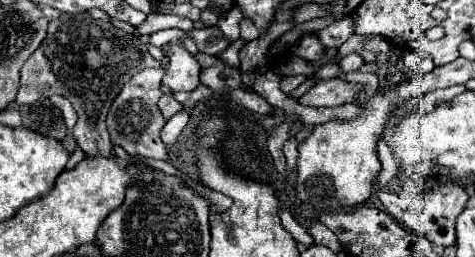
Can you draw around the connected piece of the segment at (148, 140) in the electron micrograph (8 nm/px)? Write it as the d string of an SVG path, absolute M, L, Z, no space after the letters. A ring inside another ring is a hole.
M151 67L139 71L131 81L121 89L117 99L113 101L109 115L107 115L107 127L111 133L111 141L115 145L121 145L129 155L143 155L147 159L161 159L169 161L169 151L163 145L159 133L165 125L165 117L161 115L157 103L161 99L161 77L165 69L163 67Z

